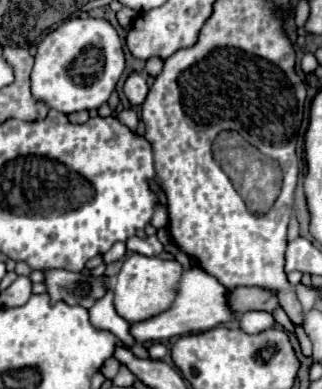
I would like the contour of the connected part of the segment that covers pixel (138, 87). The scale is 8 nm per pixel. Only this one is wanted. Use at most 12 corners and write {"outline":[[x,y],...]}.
{"outline":[[141,73],[125,79],[123,91],[131,105],[147,97],[147,83]]}

